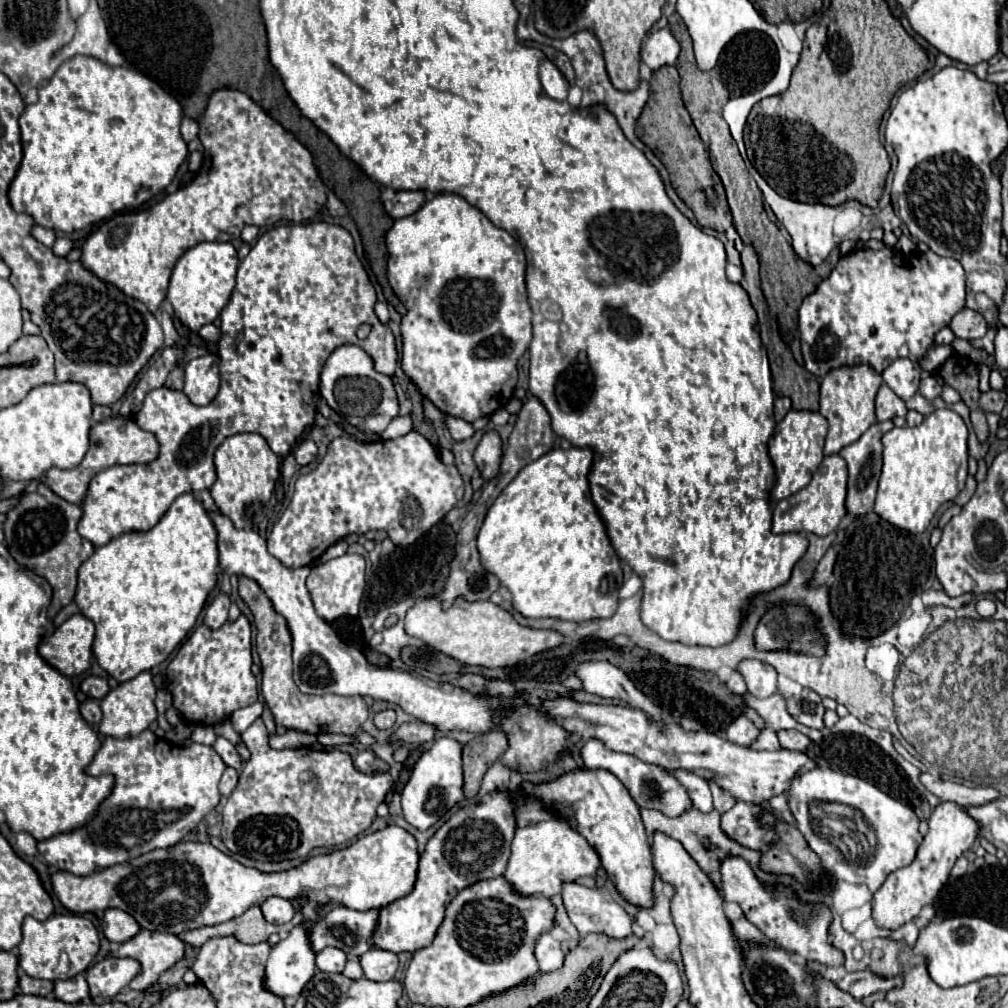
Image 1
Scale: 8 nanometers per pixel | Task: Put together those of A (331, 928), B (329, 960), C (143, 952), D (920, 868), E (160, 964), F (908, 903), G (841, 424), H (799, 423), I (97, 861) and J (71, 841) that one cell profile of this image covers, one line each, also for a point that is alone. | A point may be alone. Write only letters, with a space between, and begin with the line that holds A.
A
B
C E
D F
G
H
I J

